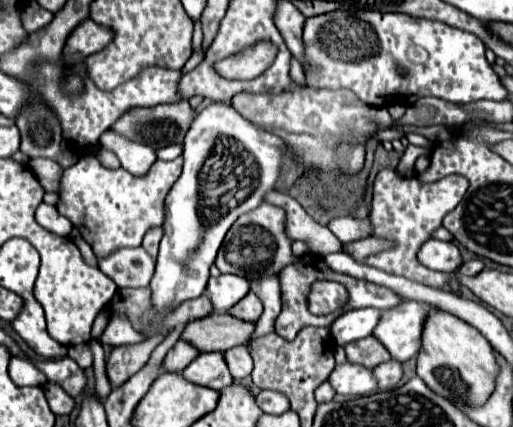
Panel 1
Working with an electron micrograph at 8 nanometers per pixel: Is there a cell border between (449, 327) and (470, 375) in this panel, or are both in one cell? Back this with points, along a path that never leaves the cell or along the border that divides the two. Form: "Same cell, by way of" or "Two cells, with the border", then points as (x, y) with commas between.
Same cell, by way of (463, 350)

